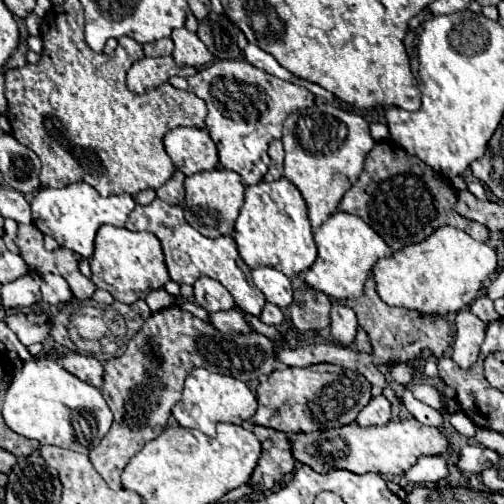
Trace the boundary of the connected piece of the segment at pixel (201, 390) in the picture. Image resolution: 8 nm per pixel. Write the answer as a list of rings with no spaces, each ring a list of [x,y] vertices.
[[[193,368],[191,374],[185,378],[183,398],[173,406],[173,416],[185,428],[197,428],[207,436],[215,436],[217,422],[241,424],[247,418],[251,418],[255,410],[257,410],[257,398],[245,382],[233,376],[209,372],[205,368]]]

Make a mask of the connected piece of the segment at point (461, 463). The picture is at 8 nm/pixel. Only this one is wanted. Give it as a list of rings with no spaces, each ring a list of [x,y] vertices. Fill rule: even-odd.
[[[467,444],[465,448],[461,448],[461,454],[459,454],[459,460],[455,466],[463,472],[481,474],[485,468],[491,468],[491,464],[495,464],[497,460],[499,460],[499,456],[495,456],[495,452],[491,452],[489,448]]]

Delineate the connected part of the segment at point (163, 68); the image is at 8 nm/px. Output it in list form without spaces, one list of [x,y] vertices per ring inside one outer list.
[[[171,56],[163,58],[141,58],[127,72],[127,88],[135,94],[143,94],[151,88],[161,86],[171,76],[191,76],[195,68],[177,68]]]

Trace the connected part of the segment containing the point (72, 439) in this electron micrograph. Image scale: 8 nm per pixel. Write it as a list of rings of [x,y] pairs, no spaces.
[[[33,358],[13,368],[13,378],[5,392],[3,418],[13,432],[25,438],[37,440],[43,446],[51,444],[83,454],[101,442],[113,422],[101,392],[69,374],[53,358]]]

